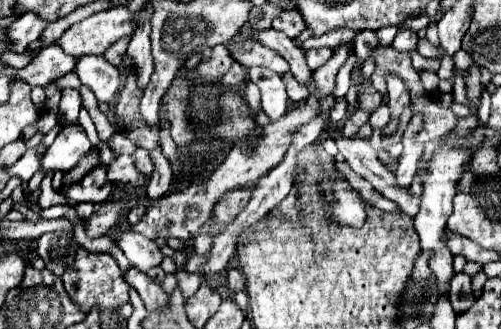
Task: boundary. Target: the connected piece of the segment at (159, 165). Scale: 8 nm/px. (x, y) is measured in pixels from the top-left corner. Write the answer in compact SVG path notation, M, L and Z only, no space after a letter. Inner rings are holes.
M160 146L148 150L148 156L154 164L154 172L148 178L146 194L150 198L160 198L162 194L168 194L168 188L172 184L172 162L164 156Z

